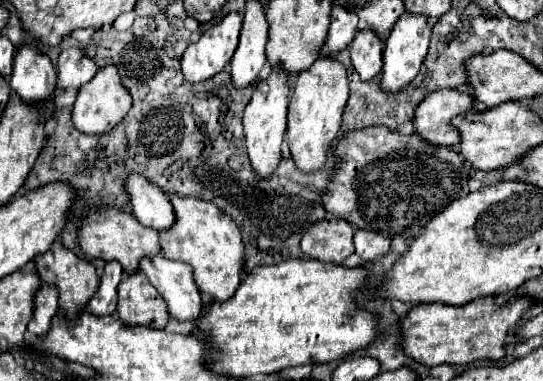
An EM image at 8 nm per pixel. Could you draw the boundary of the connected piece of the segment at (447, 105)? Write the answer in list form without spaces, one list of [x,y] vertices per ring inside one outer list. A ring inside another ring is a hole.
[[[437,90],[429,92],[421,104],[415,108],[413,128],[423,140],[435,146],[457,146],[459,134],[451,126],[451,118],[459,112],[477,110],[473,96],[457,90]]]

